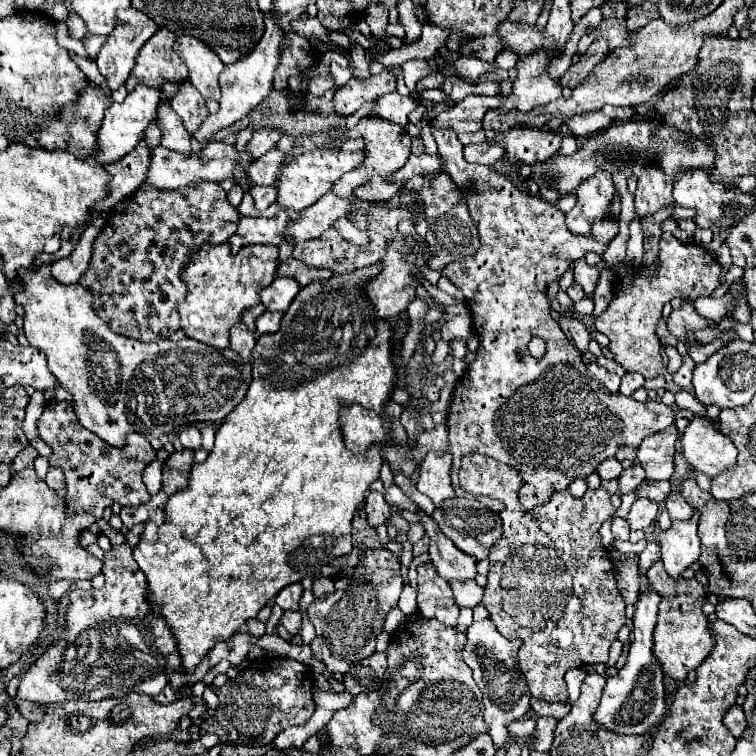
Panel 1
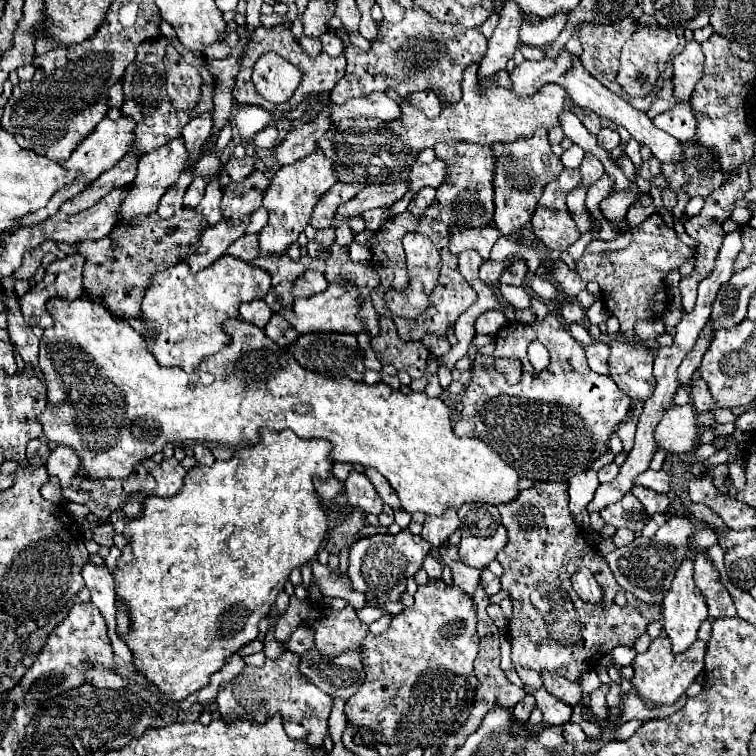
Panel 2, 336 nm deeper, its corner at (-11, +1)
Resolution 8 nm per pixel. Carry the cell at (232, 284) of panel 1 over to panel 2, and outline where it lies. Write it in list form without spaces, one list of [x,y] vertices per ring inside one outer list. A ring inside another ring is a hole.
[[[230,255],[220,257],[212,267],[190,273],[184,263],[168,267],[168,271],[152,275],[142,299],[142,321],[148,325],[148,347],[160,365],[180,365],[192,373],[206,355],[214,355],[228,345],[224,321],[238,317],[242,303],[260,299],[272,287],[270,275]]]

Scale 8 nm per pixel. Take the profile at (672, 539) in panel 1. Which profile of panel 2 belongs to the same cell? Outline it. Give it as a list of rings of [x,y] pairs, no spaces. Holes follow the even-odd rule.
[[[684,559],[680,569],[676,571],[676,577],[664,597],[664,613],[662,613],[662,623],[664,623],[664,633],[668,635],[672,643],[672,653],[678,655],[684,649],[688,649],[696,639],[698,639],[698,629],[700,625],[708,619],[708,607],[704,603],[704,595],[694,583],[694,571],[692,571],[692,559]]]

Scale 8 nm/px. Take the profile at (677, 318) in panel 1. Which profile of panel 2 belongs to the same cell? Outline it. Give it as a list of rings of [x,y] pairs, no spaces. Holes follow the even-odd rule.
[[[748,165],[740,167],[740,171],[736,171],[734,175],[730,175],[722,187],[718,187],[716,191],[712,191],[712,195],[708,195],[702,211],[698,215],[694,215],[692,219],[684,221],[684,229],[686,233],[696,241],[696,267],[694,271],[688,275],[688,277],[682,277],[678,287],[682,291],[682,305],[684,305],[684,311],[692,311],[694,307],[694,301],[696,301],[696,289],[698,289],[698,283],[708,277],[714,269],[714,261],[716,261],[716,255],[722,247],[722,239],[724,239],[724,229],[722,229],[722,223],[732,215],[734,211],[734,205],[736,201],[740,201],[744,197],[744,193],[750,189],[750,175],[748,175]]]

